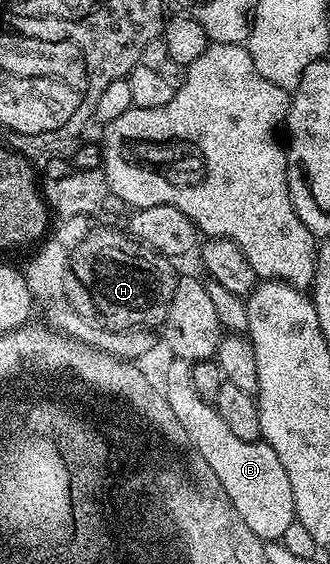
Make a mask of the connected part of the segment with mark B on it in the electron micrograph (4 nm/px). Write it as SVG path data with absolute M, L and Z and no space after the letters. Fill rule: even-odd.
M174 358L163 377L166 397L189 437L190 446L211 466L245 525L264 542L279 541L296 520L294 492L279 455L264 441L244 441L231 431L217 409L198 395L192 383L190 362Z

